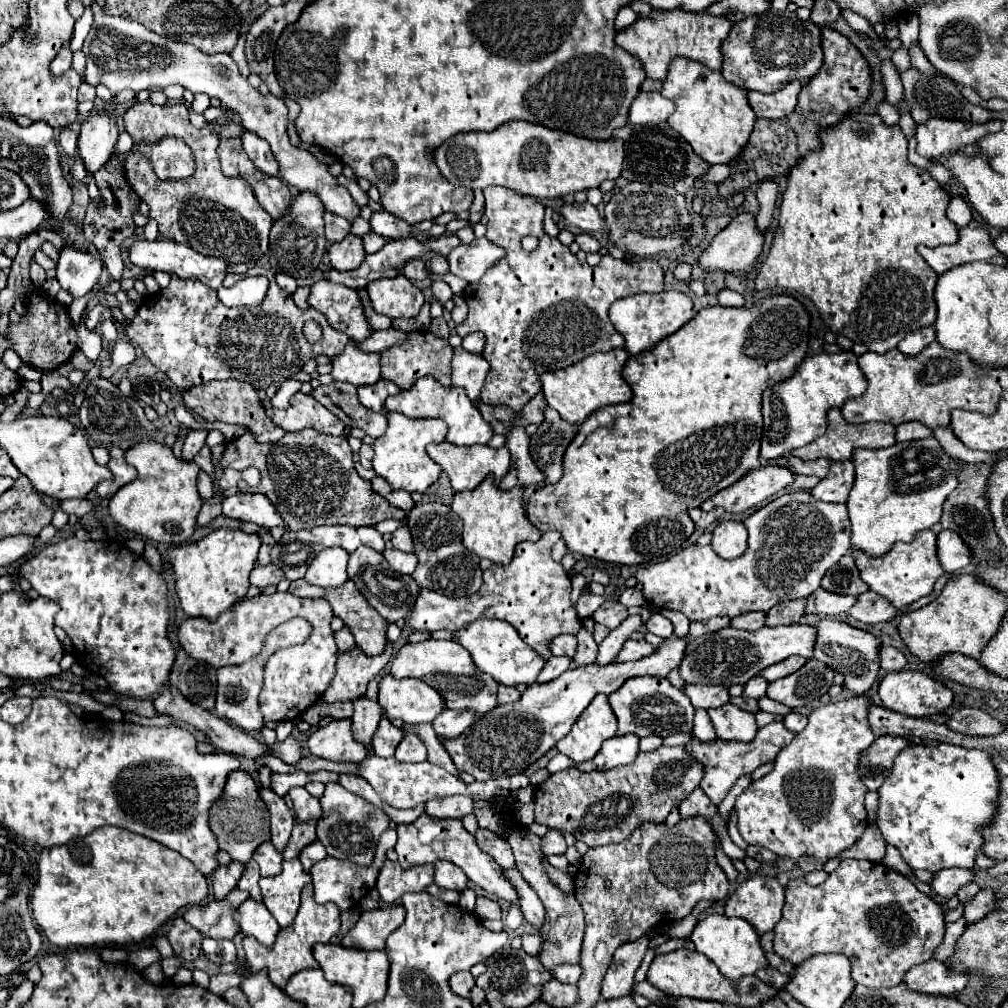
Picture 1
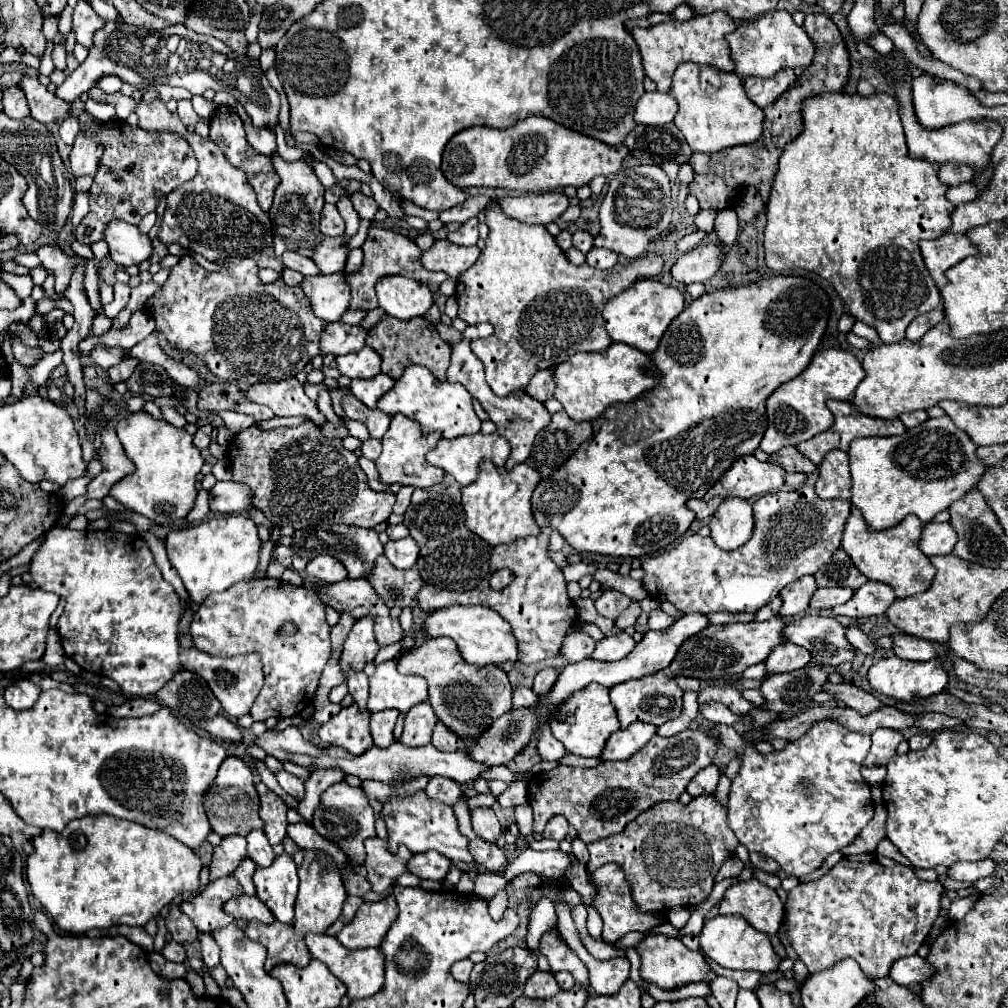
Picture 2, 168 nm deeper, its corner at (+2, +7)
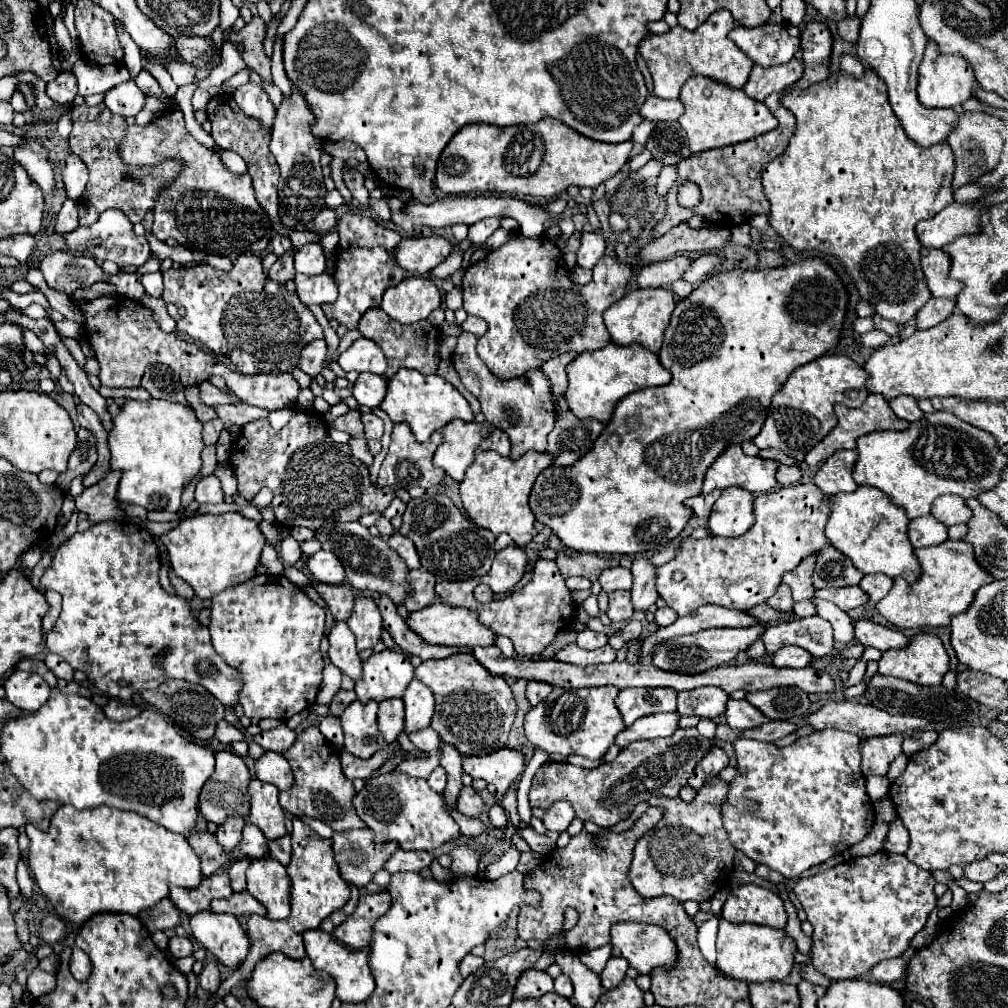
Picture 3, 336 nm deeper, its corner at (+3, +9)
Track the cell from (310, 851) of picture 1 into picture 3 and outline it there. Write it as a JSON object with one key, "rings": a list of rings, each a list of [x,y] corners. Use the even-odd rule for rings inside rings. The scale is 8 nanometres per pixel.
{"rings":[[[288,834],[282,836],[280,840],[272,840],[272,842],[268,844],[268,848],[270,848],[270,856],[272,856],[272,858],[280,860],[284,866],[290,864],[292,846],[290,846],[290,836],[288,836]]]}

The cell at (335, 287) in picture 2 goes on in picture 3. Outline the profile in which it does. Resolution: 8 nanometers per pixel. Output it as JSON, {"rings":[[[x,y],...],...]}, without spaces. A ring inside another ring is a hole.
{"rings":[[[296,274],[294,278],[296,292],[302,300],[302,304],[328,304],[338,298],[338,284],[330,274],[320,276],[308,276],[308,274]]]}

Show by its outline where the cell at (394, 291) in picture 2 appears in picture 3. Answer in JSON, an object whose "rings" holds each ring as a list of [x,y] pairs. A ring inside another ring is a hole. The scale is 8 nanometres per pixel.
{"rings":[[[422,276],[404,278],[400,284],[384,292],[380,308],[400,324],[412,324],[430,316],[440,306],[440,290],[432,280]]]}

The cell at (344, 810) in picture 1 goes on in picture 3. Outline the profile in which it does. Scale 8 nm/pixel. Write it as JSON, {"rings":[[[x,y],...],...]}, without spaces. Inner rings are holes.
{"rings":[[[316,726],[306,728],[296,738],[296,744],[288,750],[286,760],[292,766],[296,782],[290,790],[280,792],[280,804],[284,810],[292,810],[292,814],[296,814],[296,816],[306,814],[310,818],[316,818],[316,820],[328,824],[334,832],[366,828],[364,820],[360,820],[360,816],[356,814],[356,808],[352,804],[356,790],[354,790],[352,782],[342,774],[338,750],[334,744],[330,744],[320,734],[320,730]]]}

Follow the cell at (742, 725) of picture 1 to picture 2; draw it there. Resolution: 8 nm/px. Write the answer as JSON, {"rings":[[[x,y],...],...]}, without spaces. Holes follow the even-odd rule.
{"rings":[[[705,702],[703,706],[699,706],[699,714],[713,724],[727,724],[727,726],[733,726],[735,722],[741,720],[741,716],[735,716],[719,702]]]}

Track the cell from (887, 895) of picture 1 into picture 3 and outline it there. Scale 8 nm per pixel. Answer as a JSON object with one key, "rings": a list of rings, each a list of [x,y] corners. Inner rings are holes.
{"rings":[[[884,850],[836,864],[816,876],[800,878],[794,886],[794,894],[800,900],[810,924],[814,926],[810,948],[812,966],[830,980],[844,980],[866,976],[874,964],[886,958],[902,956],[914,934],[924,928],[930,910],[936,906],[938,898],[934,894],[934,884],[936,880],[928,870],[916,868],[902,854],[890,854]]]}

